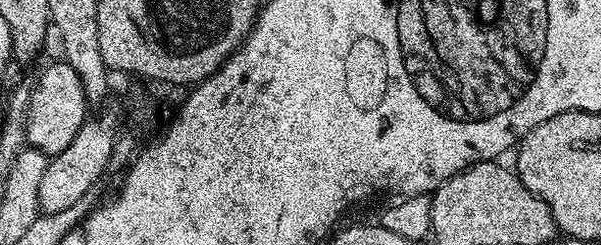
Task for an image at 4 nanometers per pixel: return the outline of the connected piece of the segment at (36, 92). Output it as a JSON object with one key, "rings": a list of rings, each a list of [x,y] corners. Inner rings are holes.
{"rings":[[[64,61],[57,62],[48,64],[43,69],[38,84],[33,84],[30,107],[26,111],[27,144],[47,157],[53,157],[68,149],[68,145],[72,145],[72,137],[76,137],[76,133],[88,118],[88,100],[80,77],[76,77],[76,69],[72,69],[72,65]]]}

